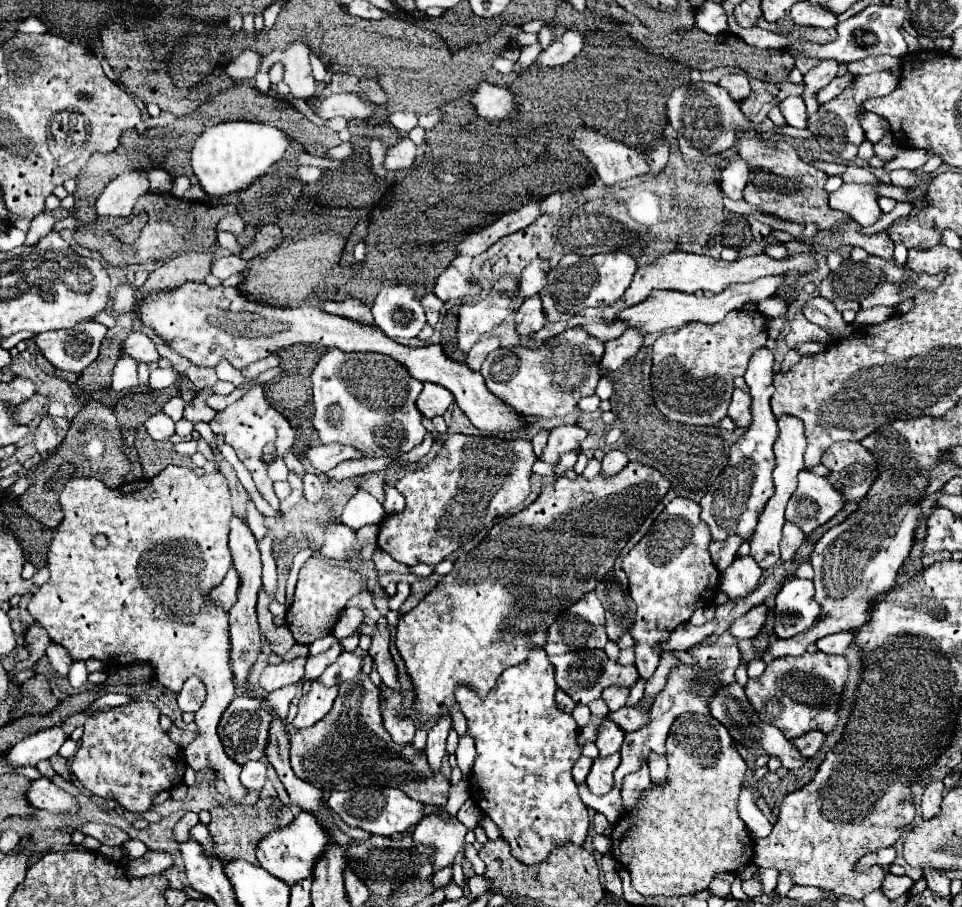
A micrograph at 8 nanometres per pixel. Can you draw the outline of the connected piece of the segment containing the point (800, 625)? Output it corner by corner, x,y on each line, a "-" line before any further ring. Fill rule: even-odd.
789,579
775,597
775,635
787,639
811,627
821,613
815,601
813,581

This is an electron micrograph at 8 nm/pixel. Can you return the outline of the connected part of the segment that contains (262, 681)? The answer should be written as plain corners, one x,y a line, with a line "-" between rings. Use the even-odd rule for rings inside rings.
297,657
289,663
279,663
279,665
267,665
259,677
259,685
265,691
275,691
279,687
297,683
303,677
303,669
305,669
305,661
303,657

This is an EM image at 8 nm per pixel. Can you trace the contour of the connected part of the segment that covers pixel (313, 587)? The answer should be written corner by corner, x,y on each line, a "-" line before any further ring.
311,557
299,571
295,599
287,609
287,627
297,643
311,645
315,639
329,635
345,609
345,603
361,593
361,575
349,567
329,565
323,559

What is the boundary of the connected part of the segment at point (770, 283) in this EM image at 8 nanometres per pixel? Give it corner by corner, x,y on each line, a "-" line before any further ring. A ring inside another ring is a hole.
783,275
779,277
763,277
745,285
731,285
725,291
711,295
711,297
697,297
697,295
687,295
687,293
679,293
679,291
653,291
643,303
637,303
635,307
627,307
623,309
615,319
623,321
627,327
635,327
639,329
641,335
651,335
651,333
661,333
665,329
671,327
681,327
683,323
689,321
701,321
701,323
717,323
725,317
725,313
729,311
737,311
741,309
745,303
749,301
763,301
767,297
771,297
781,285
785,283

